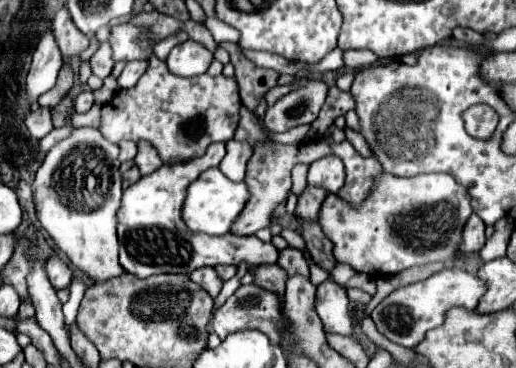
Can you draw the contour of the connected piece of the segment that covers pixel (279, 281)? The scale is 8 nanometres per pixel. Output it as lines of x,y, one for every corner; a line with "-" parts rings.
279,264
255,266
253,274
255,274
255,282
261,288
275,292
279,296
281,304
285,304
285,278
287,278
287,272
283,268
279,268

